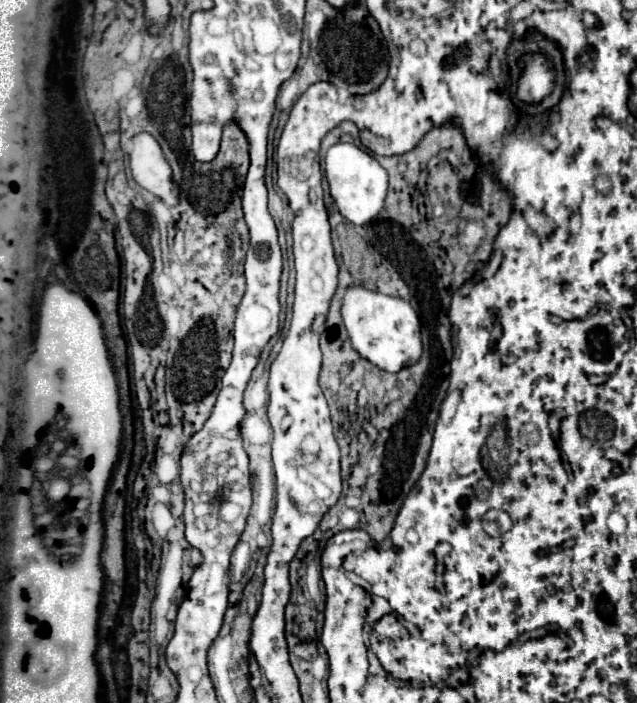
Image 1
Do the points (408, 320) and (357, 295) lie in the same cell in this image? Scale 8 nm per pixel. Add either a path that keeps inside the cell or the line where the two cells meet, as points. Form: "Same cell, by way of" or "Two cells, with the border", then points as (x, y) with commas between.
Same cell, by way of (383, 300)

